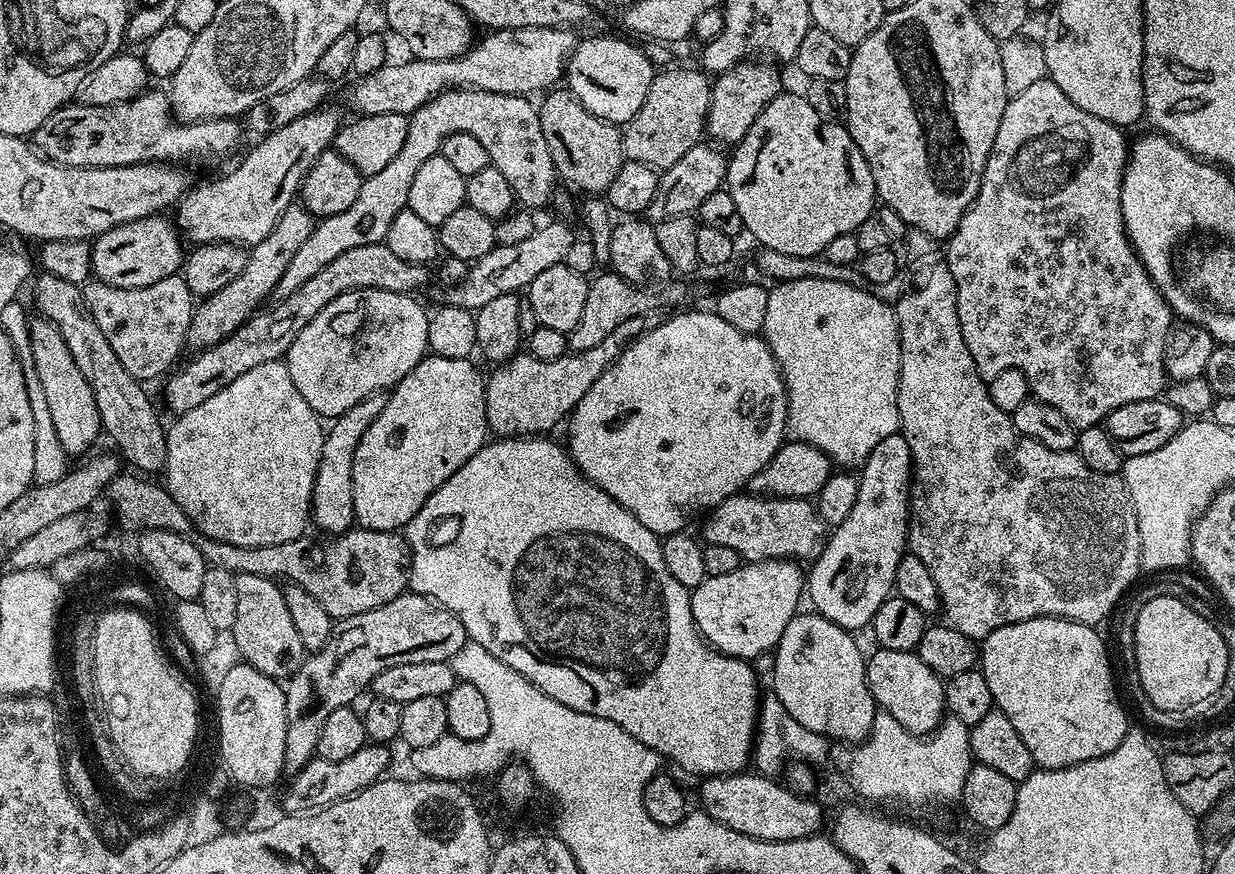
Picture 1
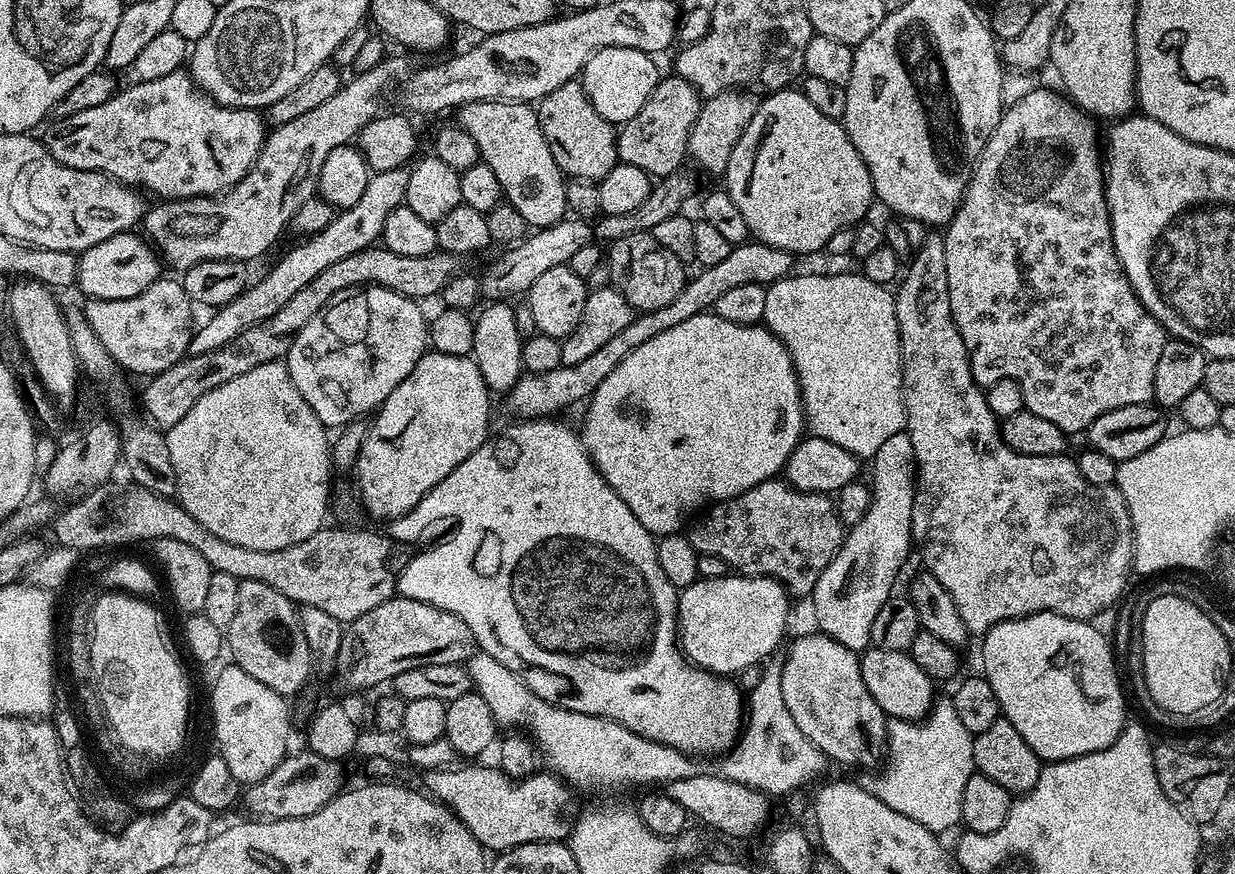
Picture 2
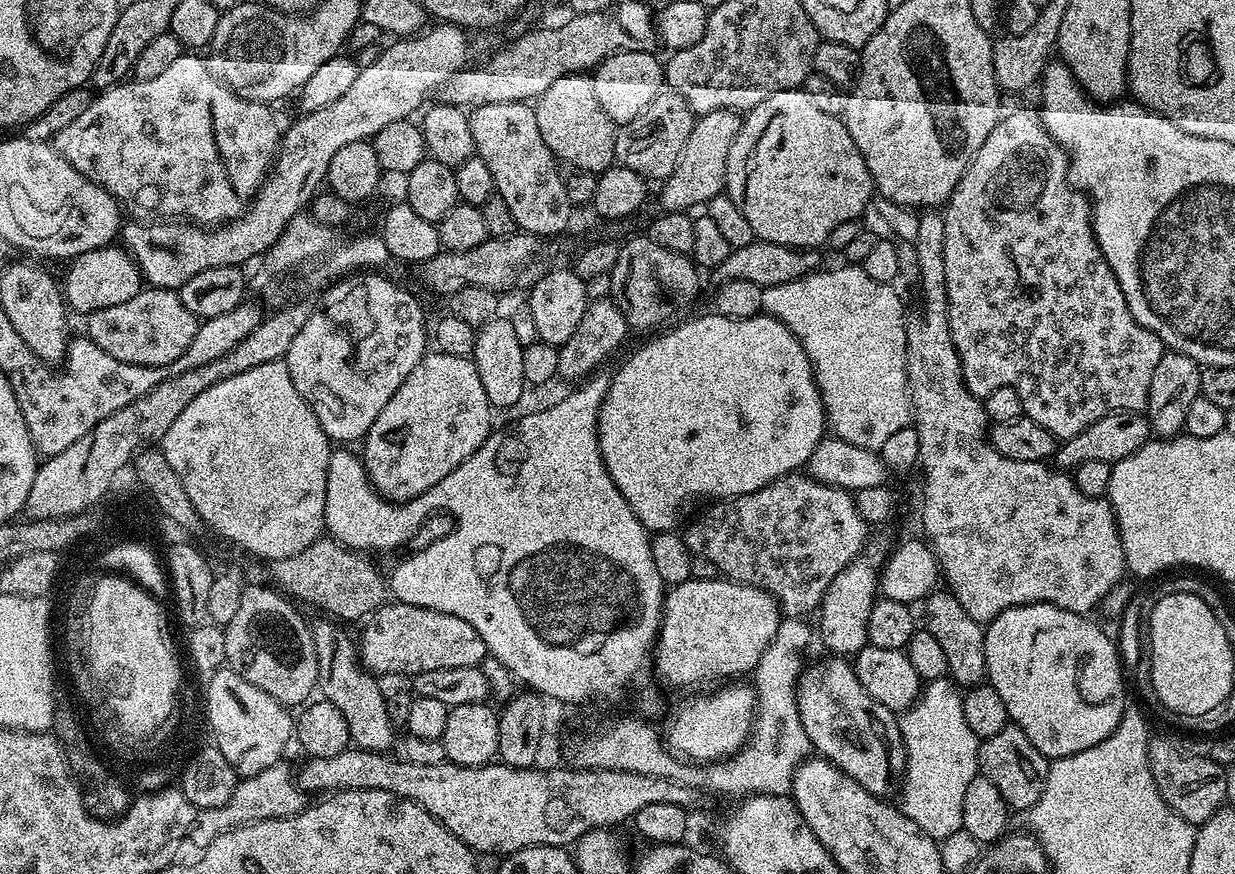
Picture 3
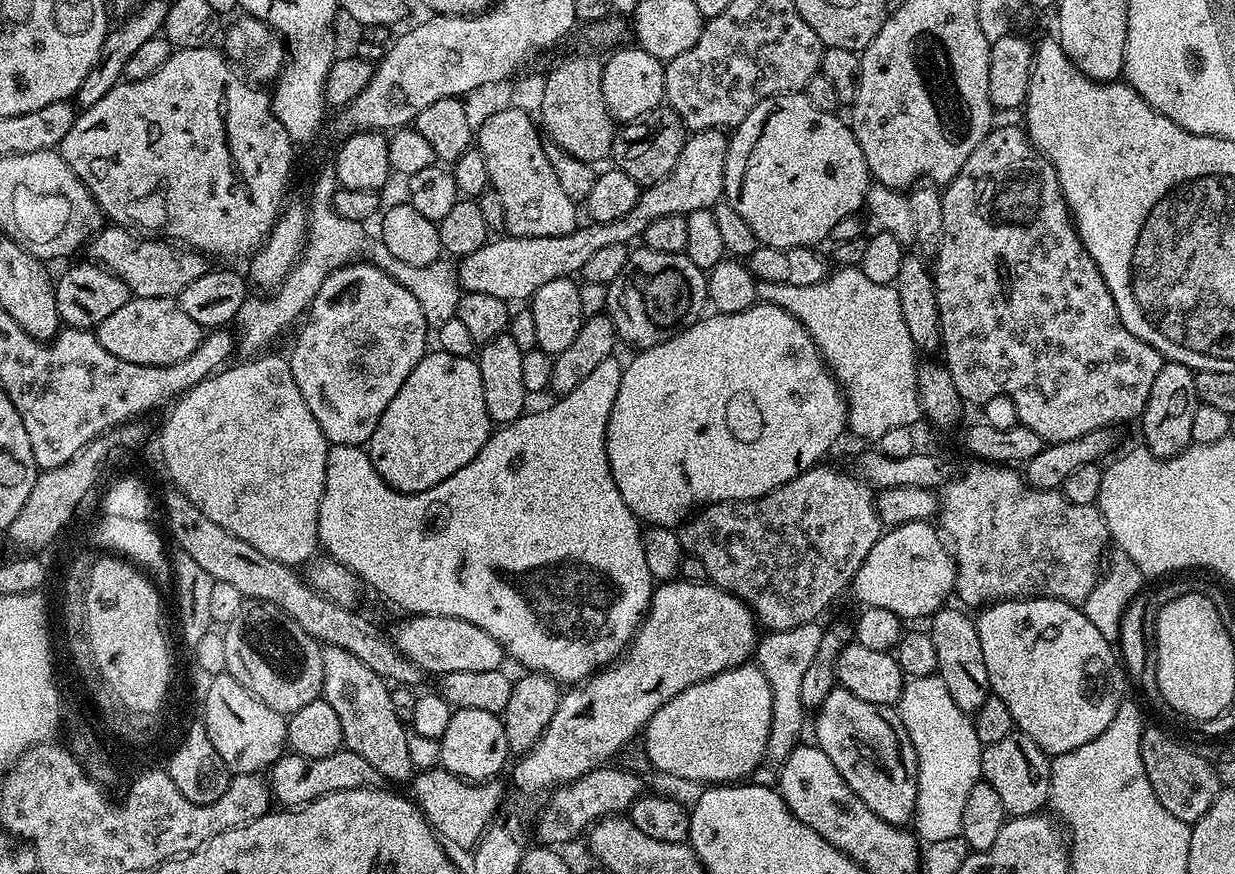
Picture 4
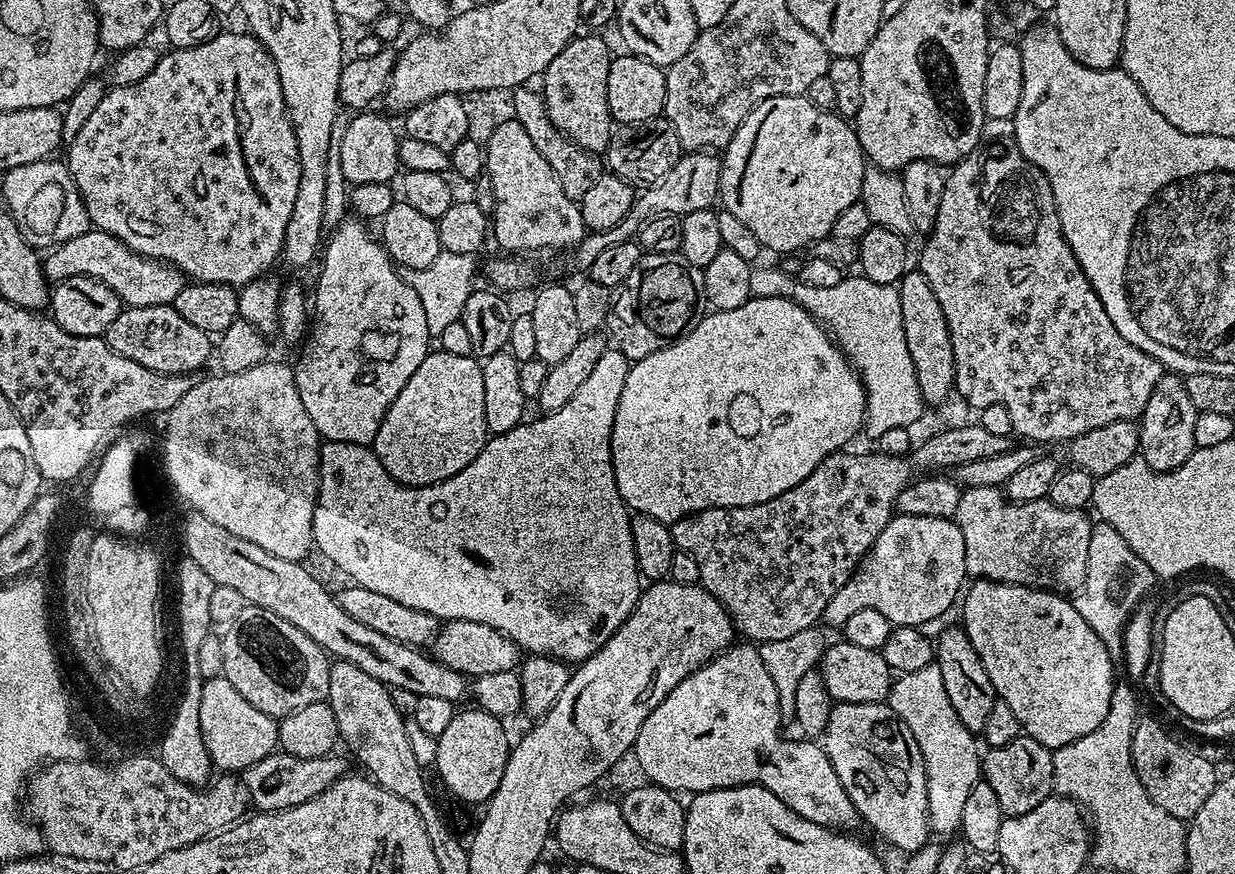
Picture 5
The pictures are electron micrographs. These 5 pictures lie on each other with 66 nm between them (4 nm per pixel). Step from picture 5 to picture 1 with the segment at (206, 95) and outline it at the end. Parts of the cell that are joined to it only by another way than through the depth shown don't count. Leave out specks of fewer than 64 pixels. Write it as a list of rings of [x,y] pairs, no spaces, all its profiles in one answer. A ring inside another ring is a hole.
[[[145,90],[133,100],[110,106],[86,106],[75,102],[58,109],[38,126],[30,140],[45,159],[55,164],[64,164],[67,168],[117,168],[131,164],[154,164],[157,162],[184,162],[180,160],[216,160],[219,156],[228,156],[236,148],[242,137],[242,128],[235,119],[197,120],[194,124],[185,124],[172,115],[169,97],[160,92]]]

